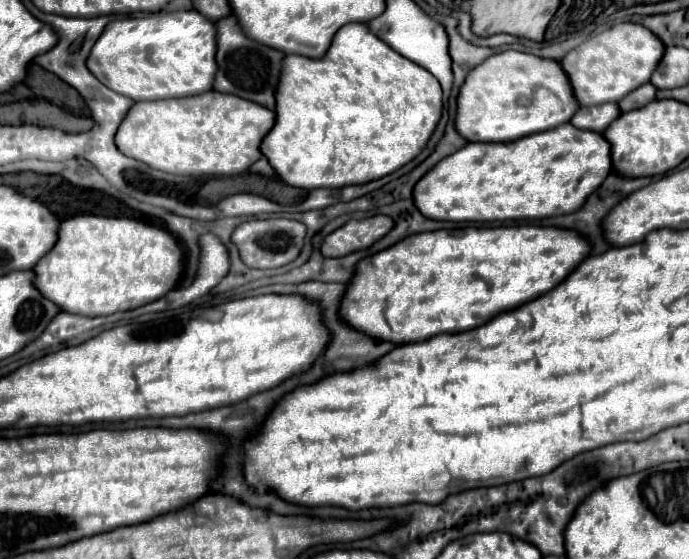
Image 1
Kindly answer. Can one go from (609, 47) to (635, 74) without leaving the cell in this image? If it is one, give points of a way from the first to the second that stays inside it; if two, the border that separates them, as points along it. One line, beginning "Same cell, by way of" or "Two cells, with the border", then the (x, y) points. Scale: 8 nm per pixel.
Same cell, by way of (622, 62)

